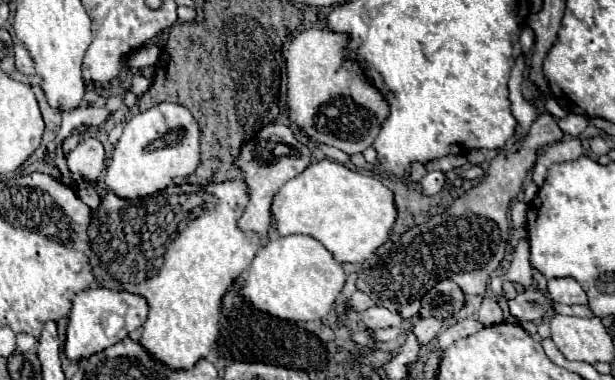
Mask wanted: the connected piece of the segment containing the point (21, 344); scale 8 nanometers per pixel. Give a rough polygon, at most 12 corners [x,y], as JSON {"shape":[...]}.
{"shape":[[17,334],[16,352],[24,353],[37,343],[32,335]]}

